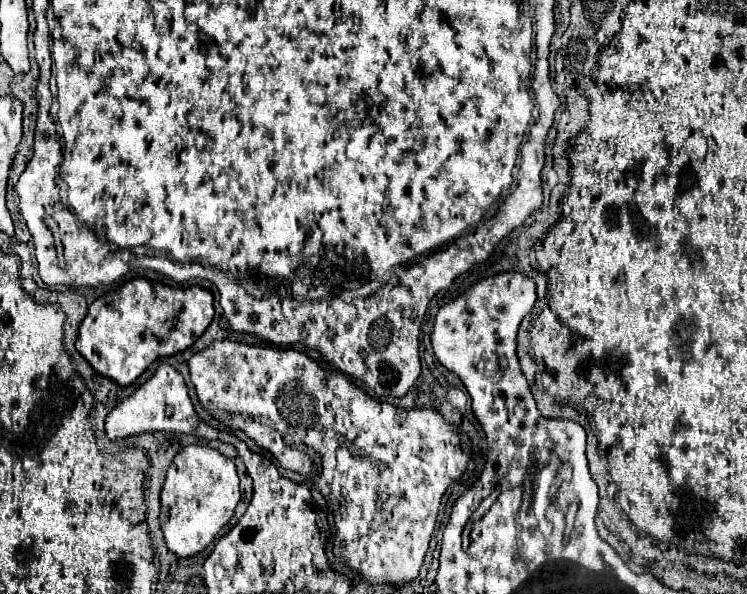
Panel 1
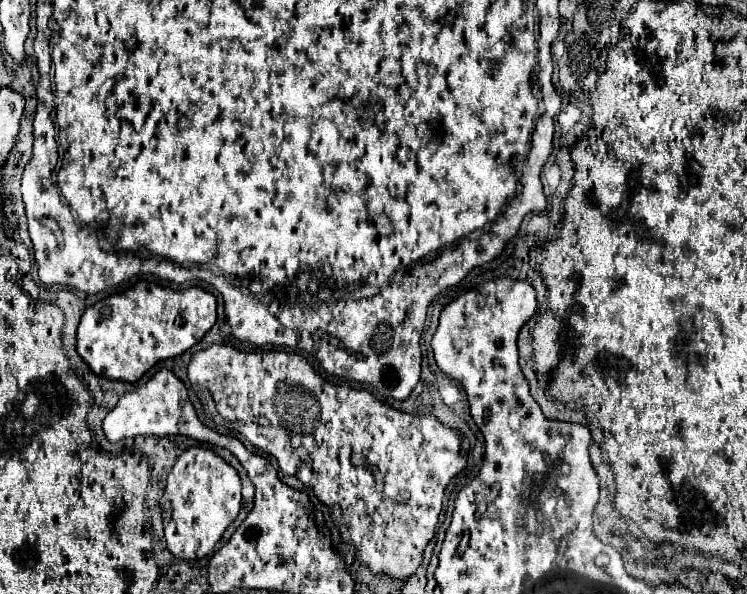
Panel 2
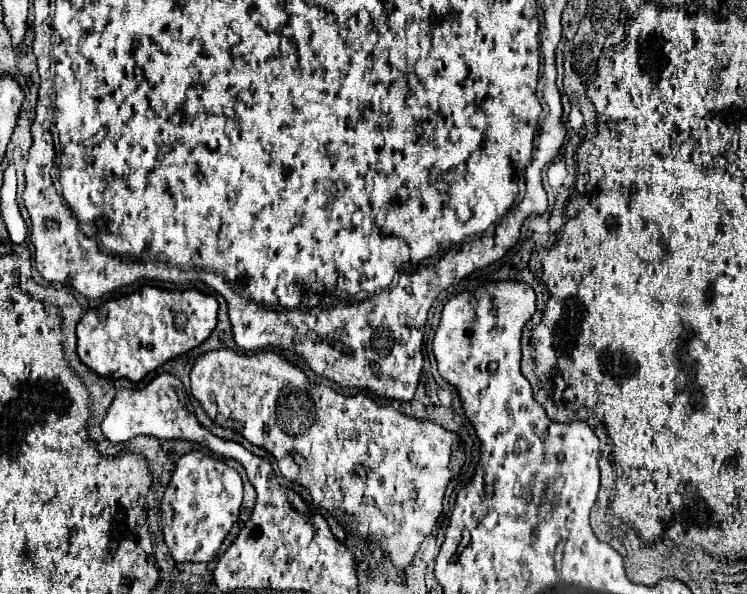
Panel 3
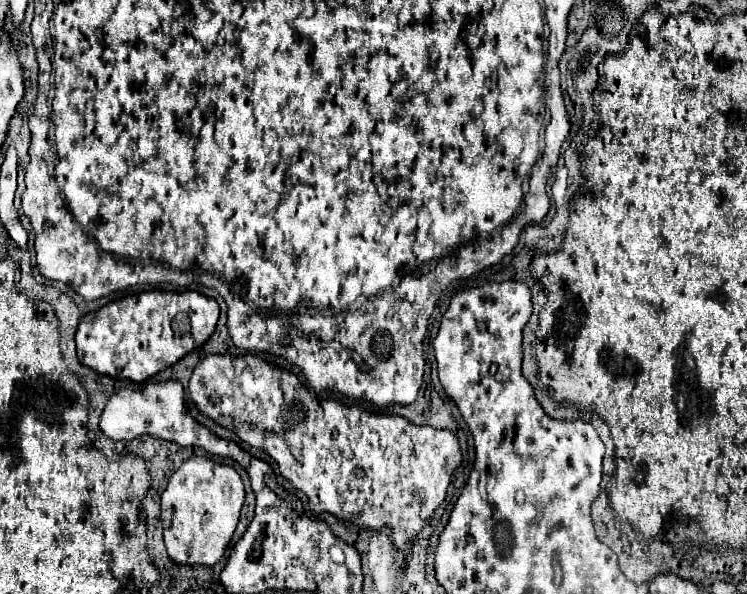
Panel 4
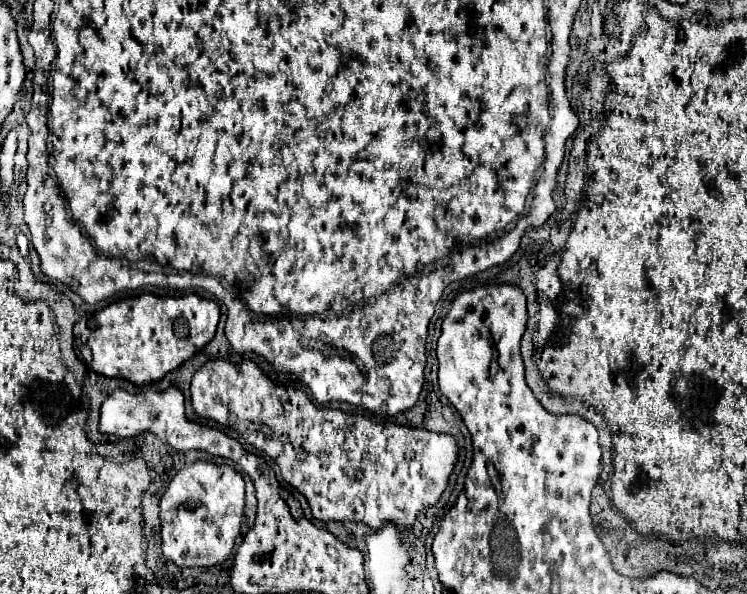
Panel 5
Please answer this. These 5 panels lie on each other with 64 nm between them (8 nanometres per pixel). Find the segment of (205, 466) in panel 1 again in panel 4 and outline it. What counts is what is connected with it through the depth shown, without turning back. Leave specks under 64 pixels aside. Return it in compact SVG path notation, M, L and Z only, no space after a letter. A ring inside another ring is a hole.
M190 456L184 460L162 494L160 518L164 520L164 542L168 556L176 564L214 566L224 556L224 550L236 530L242 502L242 478L232 466L212 462L204 456Z

